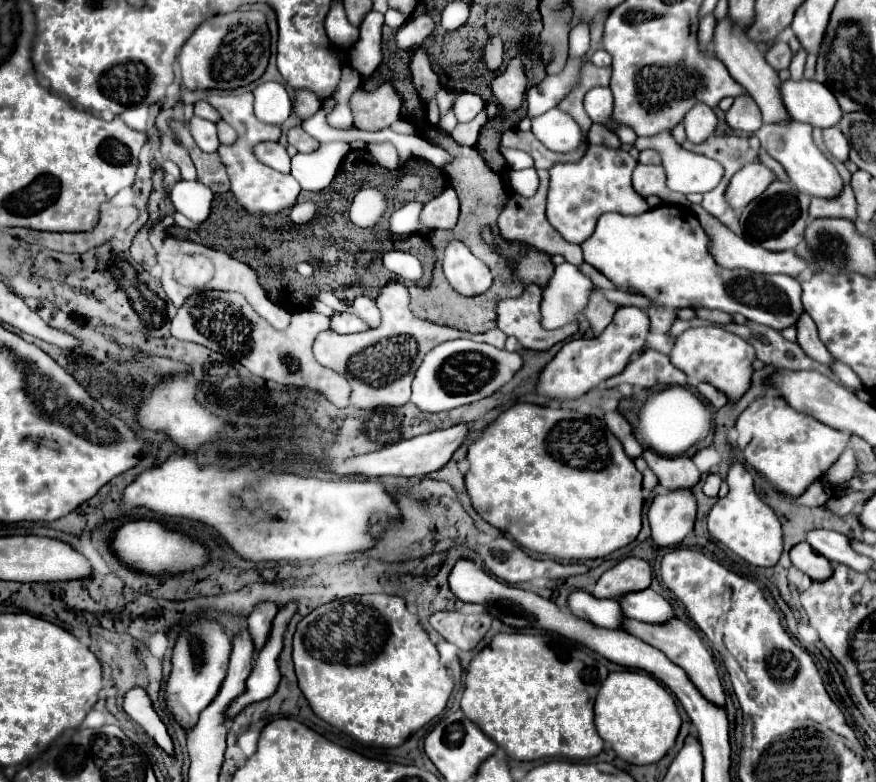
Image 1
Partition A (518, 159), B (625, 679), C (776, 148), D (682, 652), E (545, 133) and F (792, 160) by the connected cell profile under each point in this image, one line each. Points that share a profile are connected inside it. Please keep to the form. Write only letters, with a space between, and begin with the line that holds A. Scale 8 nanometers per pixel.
A
B
C F
D
E

